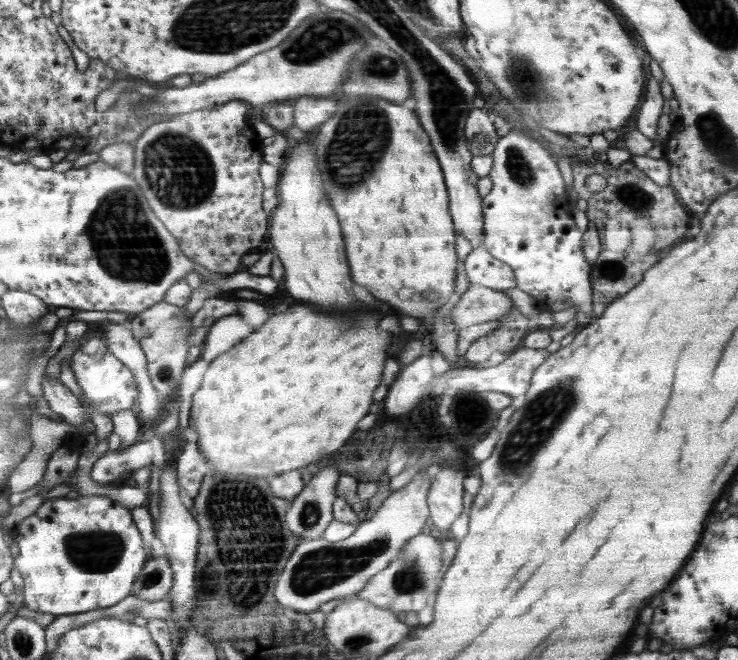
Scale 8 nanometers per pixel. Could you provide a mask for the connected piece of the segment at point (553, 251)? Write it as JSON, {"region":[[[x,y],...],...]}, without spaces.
{"region":[[[514,128],[502,136],[497,150],[490,155],[493,165],[488,175],[492,179],[492,188],[482,198],[485,223],[482,245],[494,258],[512,267],[516,288],[537,301],[548,302],[552,311],[576,308],[578,328],[584,327],[596,318],[593,313],[593,267],[582,250],[582,232],[572,220],[570,200],[566,198],[564,180],[556,162],[550,158],[548,150],[542,148],[540,140],[532,140]]]}

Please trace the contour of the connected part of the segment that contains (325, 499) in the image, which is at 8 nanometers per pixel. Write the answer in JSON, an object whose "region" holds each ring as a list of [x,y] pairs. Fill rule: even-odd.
{"region":[[[334,466],[324,468],[294,498],[288,522],[290,530],[302,540],[322,538],[333,518],[336,483],[341,472]]]}

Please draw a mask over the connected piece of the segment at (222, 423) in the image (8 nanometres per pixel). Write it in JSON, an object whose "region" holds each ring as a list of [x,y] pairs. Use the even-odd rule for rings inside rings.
{"region":[[[292,306],[284,314],[268,318],[262,324],[262,328],[258,328],[254,334],[241,340],[240,344],[236,348],[232,348],[228,354],[222,354],[208,369],[206,378],[204,378],[204,386],[194,396],[193,401],[192,416],[196,416],[195,431],[199,436],[200,445],[203,446],[203,452],[206,454],[206,462],[210,460],[218,472],[234,472],[260,478],[260,476],[276,476],[309,465],[315,468],[324,456],[328,456],[328,454],[336,452],[340,446],[344,446],[344,442],[352,436],[356,424],[368,414],[368,410],[372,406],[372,392],[380,384],[380,376],[384,370],[384,362],[386,362],[386,354],[388,354],[388,346],[390,346],[388,342],[392,336],[388,332],[378,330],[376,326],[378,326],[376,312],[372,314],[372,318],[370,318],[370,312],[360,312],[352,320],[348,316],[318,314],[316,310],[312,310],[308,306]]]}

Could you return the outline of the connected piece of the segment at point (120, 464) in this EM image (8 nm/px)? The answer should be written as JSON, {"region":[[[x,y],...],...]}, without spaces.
{"region":[[[142,441],[124,450],[109,451],[95,464],[93,479],[103,485],[115,482],[144,466],[159,466],[159,456],[152,441]]]}

